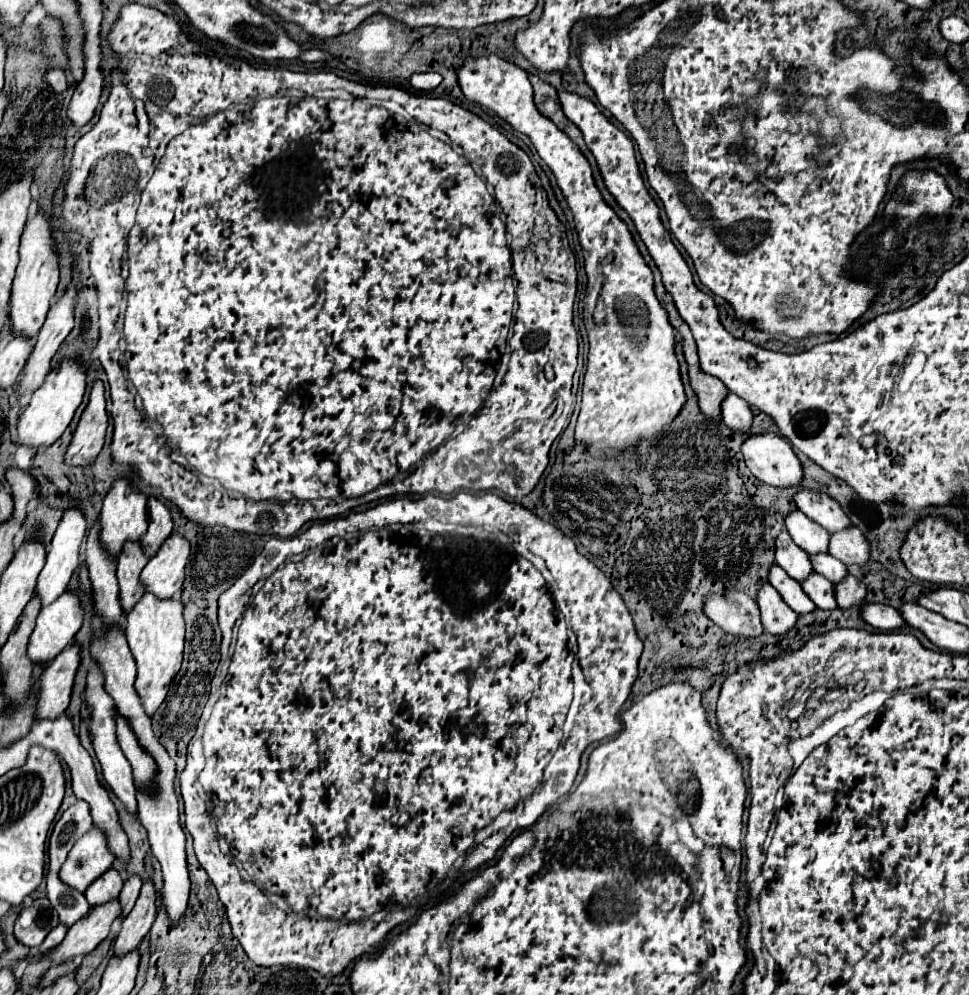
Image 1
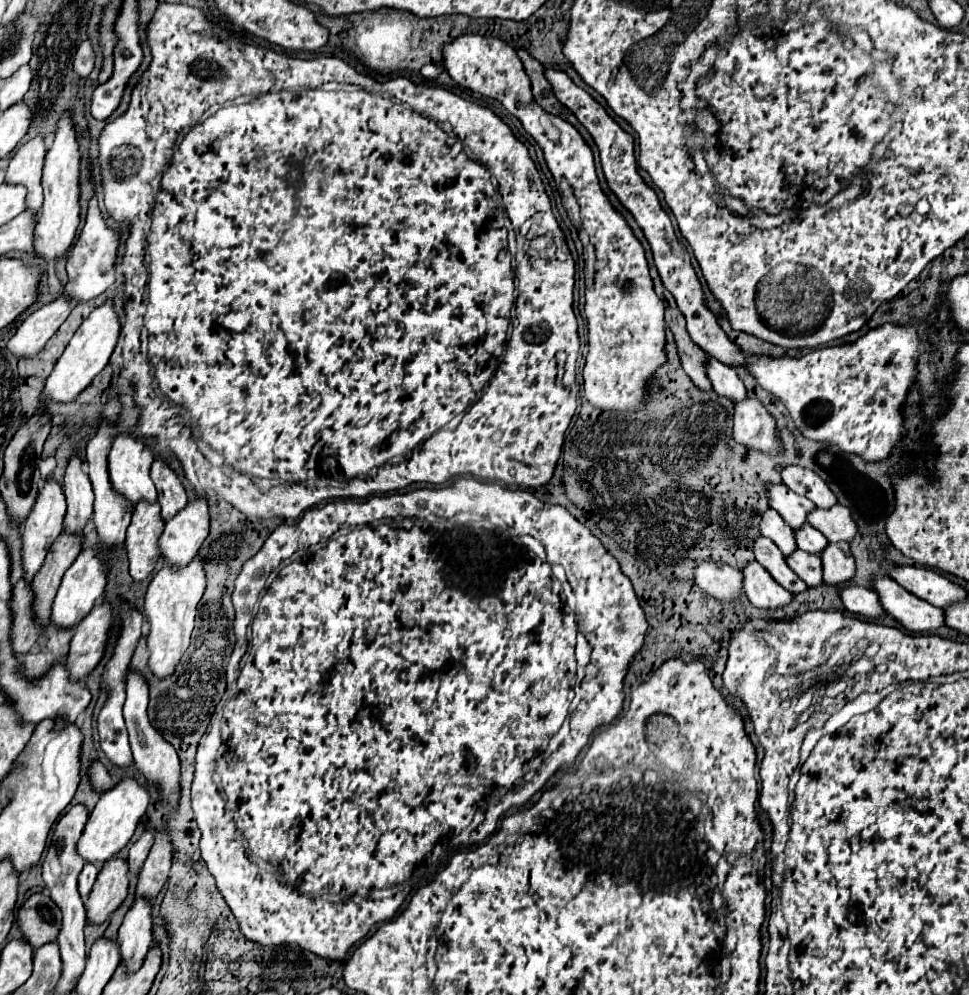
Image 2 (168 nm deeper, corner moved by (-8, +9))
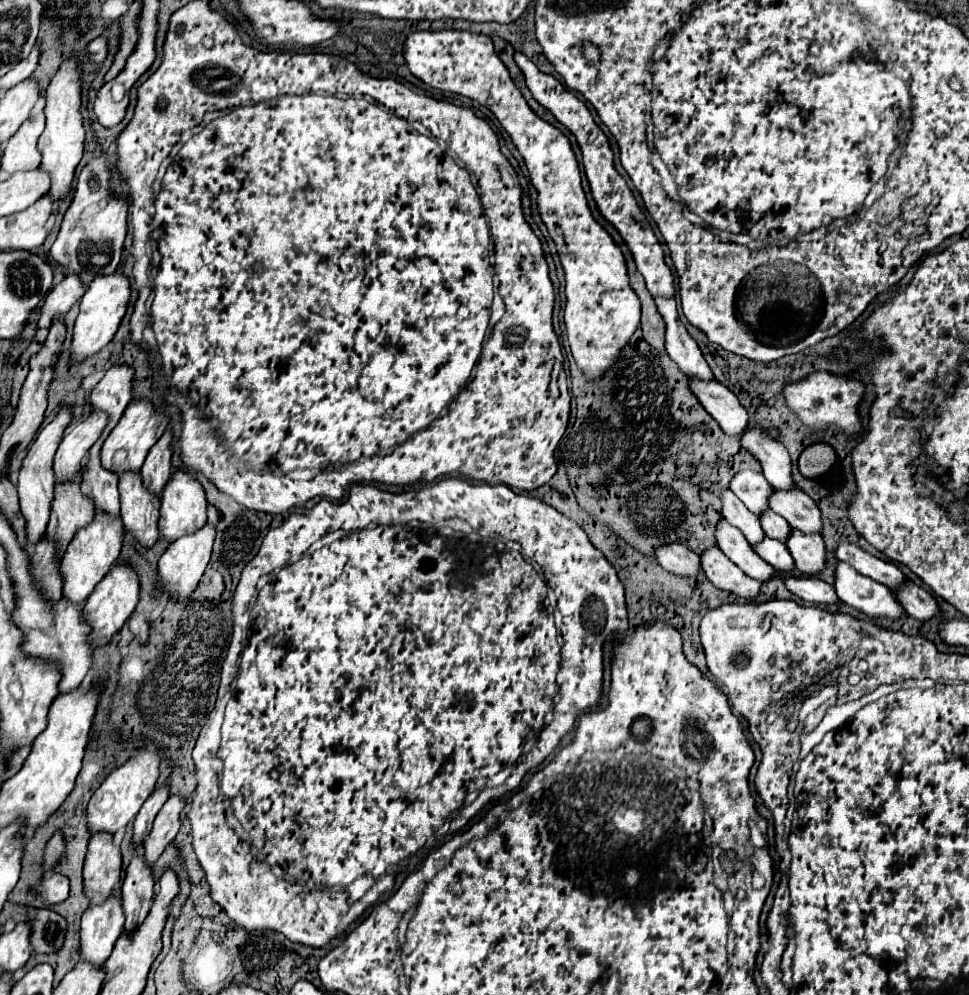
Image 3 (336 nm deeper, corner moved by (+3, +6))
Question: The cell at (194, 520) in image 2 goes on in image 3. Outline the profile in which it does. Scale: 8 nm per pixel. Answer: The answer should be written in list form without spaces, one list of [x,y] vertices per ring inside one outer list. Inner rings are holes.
[[[177,470],[161,492],[161,536],[173,542],[183,534],[199,530],[205,522],[207,502],[203,486],[193,474]]]

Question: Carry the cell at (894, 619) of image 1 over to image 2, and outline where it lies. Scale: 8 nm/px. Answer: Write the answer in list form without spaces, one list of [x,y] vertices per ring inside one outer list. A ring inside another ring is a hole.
[[[844,585],[840,589],[840,597],[842,597],[844,607],[850,613],[856,613],[856,615],[862,615],[868,619],[878,619],[878,617],[886,615],[886,611],[882,611],[882,603],[878,601],[878,593],[874,593],[874,589]]]

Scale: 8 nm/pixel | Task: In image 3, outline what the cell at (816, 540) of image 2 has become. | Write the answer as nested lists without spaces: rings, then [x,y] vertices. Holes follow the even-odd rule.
[[[767,510],[767,512],[763,512],[763,516],[759,516],[759,520],[761,520],[761,528],[763,528],[765,536],[781,540],[781,542],[787,540],[787,536],[791,532],[791,526],[779,514]]]

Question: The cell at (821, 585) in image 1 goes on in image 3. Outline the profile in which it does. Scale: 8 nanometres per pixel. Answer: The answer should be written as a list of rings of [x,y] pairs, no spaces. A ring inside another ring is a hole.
[[[765,538],[763,544],[753,544],[751,546],[767,564],[771,564],[779,572],[793,572],[795,562],[791,560],[791,554],[787,552],[785,544],[779,544],[779,540]]]

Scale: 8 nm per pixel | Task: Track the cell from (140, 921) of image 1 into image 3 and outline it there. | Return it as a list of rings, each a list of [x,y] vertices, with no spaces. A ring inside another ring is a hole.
[[[171,794],[169,800],[159,810],[151,834],[145,838],[145,858],[147,864],[157,862],[161,852],[175,840],[181,828],[181,810],[185,806],[185,798],[179,794]]]

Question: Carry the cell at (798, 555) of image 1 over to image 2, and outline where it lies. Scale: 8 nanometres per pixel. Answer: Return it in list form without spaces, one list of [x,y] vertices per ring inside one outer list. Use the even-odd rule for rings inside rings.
[[[768,509],[764,513],[762,523],[760,523],[760,533],[772,539],[784,555],[790,555],[798,549],[794,541],[794,529],[790,529],[790,525],[786,525],[786,521],[782,521],[782,517],[774,513],[774,509]]]

